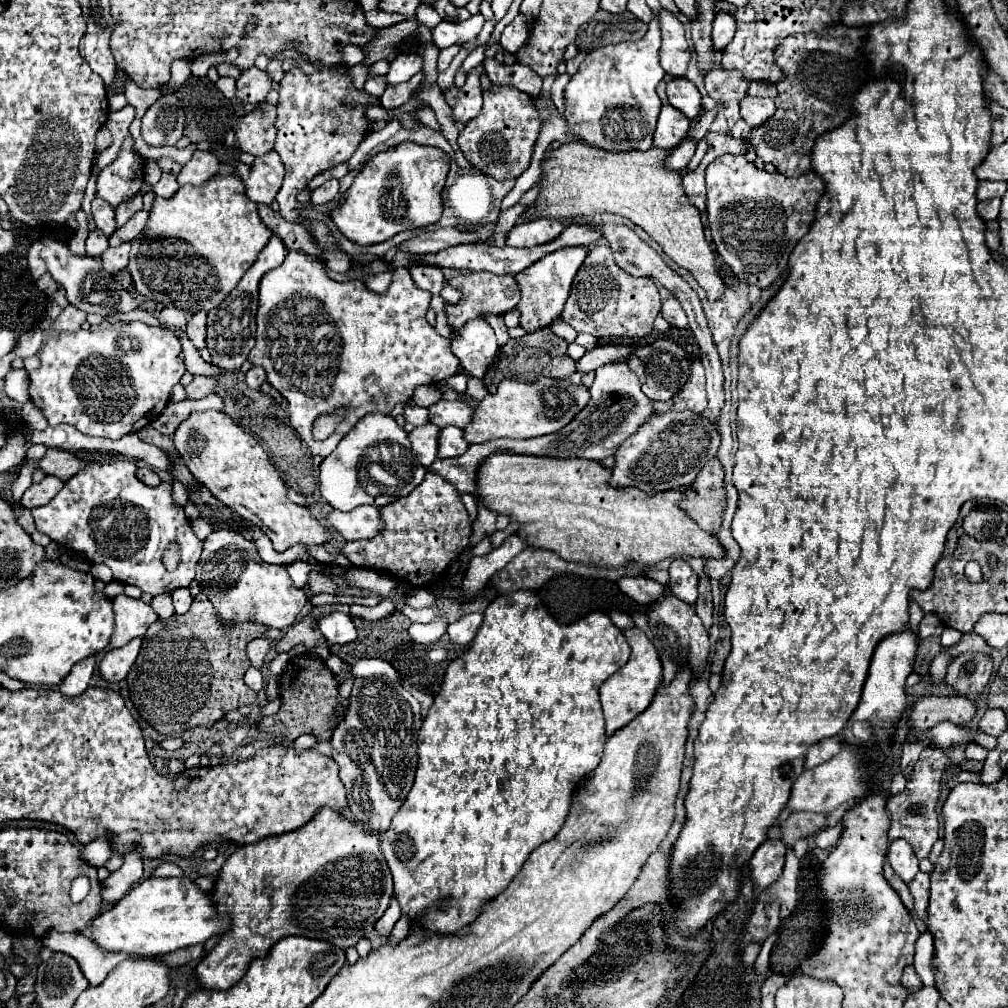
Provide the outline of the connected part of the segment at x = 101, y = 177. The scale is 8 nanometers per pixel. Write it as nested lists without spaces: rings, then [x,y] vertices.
[[[123,145],[117,159],[97,175],[97,197],[117,207],[139,193],[141,185],[143,165],[133,157],[131,145]]]

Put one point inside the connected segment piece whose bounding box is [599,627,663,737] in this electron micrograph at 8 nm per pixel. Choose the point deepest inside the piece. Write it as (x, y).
(624, 695)

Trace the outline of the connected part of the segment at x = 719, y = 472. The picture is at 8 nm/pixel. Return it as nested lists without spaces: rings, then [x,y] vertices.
[[[711,459],[697,475],[695,483],[687,491],[687,499],[681,501],[681,507],[693,515],[701,529],[717,533],[725,509],[725,489],[723,489],[723,469],[719,459]]]

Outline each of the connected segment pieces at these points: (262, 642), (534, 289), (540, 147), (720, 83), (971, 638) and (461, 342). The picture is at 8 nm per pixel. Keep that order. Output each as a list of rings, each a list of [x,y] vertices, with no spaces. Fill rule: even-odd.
[[[253,639],[253,641],[247,645],[247,655],[249,655],[253,667],[261,669],[263,659],[265,659],[265,655],[267,655],[271,643],[273,643],[271,639]]]
[[[563,247],[563,249],[557,249],[549,255],[545,255],[537,263],[529,265],[525,271],[515,275],[515,279],[521,287],[521,301],[517,303],[517,311],[521,313],[521,325],[529,333],[551,325],[553,319],[557,319],[561,315],[561,307],[565,305],[565,299],[569,295],[571,281],[573,281],[577,269],[581,267],[583,259],[587,257],[587,253],[589,253],[587,247]]]
[[[537,101],[535,105],[541,109],[543,117],[545,117],[545,123],[543,123],[543,127],[541,127],[541,135],[539,135],[539,139],[537,139],[537,145],[535,145],[535,151],[533,151],[533,157],[531,157],[531,161],[537,161],[537,165],[539,165],[541,159],[543,159],[543,153],[549,149],[551,141],[571,143],[571,141],[577,139],[577,135],[567,129],[567,121],[557,115],[553,103],[539,103],[539,101]]]
[[[717,69],[705,76],[705,89],[711,98],[722,103],[741,100],[747,95],[749,81],[741,71]]]
[[[971,632],[963,634],[963,637],[960,639],[959,643],[951,647],[943,647],[942,651],[946,651],[953,658],[955,658],[961,653],[967,651],[982,652],[990,655],[993,649],[984,641],[981,636]]]
[[[473,319],[461,331],[451,335],[455,357],[467,375],[483,379],[487,367],[493,363],[499,345],[493,327],[485,319]]]

